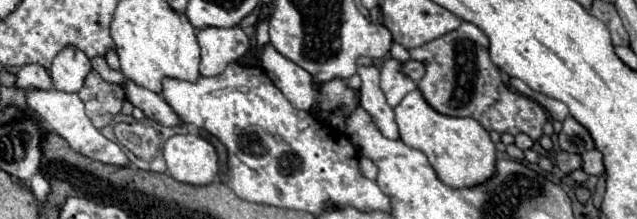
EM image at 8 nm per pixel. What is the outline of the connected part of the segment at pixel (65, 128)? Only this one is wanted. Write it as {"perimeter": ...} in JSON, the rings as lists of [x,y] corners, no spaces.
{"perimeter":[[[29,89],[25,93],[25,97],[27,97],[27,109],[31,109],[31,113],[35,113],[39,119],[43,119],[49,129],[53,129],[63,139],[67,139],[67,143],[81,155],[87,155],[95,161],[109,163],[109,165],[129,165],[129,159],[125,157],[121,147],[117,143],[105,139],[101,135],[101,131],[93,127],[93,123],[85,115],[83,101],[77,97],[77,93],[65,93],[65,91],[57,91],[57,89]]]}

